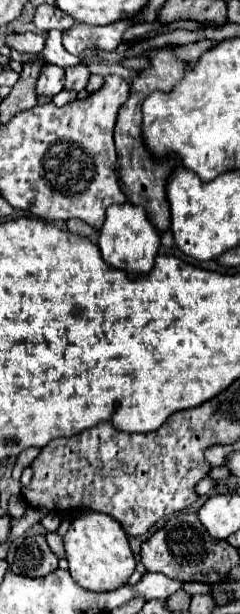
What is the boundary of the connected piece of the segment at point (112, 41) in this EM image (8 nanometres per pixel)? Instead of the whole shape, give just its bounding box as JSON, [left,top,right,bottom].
[63,21,131,55]

